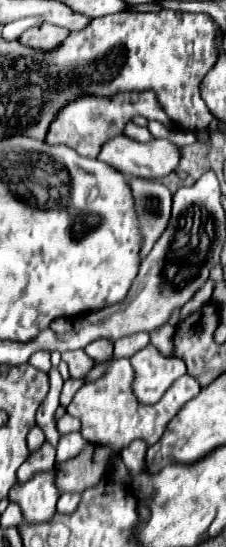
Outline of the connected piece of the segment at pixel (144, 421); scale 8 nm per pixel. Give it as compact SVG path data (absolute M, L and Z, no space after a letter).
M119 358L107 366L103 377L95 382L87 382L75 394L73 402L67 406L67 412L81 420L81 436L87 442L111 446L115 452L121 452L136 439L147 440L151 446L163 436L167 424L175 418L181 406L195 398L201 390L199 384L189 374L185 374L183 378L179 378L179 382L175 382L175 386L171 386L171 390L167 390L167 394L155 406L143 406L133 396L132 383L133 370L129 358Z

